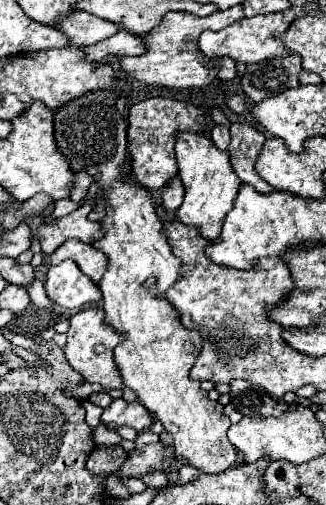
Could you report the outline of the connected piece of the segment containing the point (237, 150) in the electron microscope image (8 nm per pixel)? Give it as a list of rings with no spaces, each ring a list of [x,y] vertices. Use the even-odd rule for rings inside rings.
[[[233,123],[229,131],[231,131],[229,157],[235,173],[243,183],[251,185],[255,191],[269,195],[273,187],[255,173],[255,161],[263,149],[265,135],[249,123]]]

